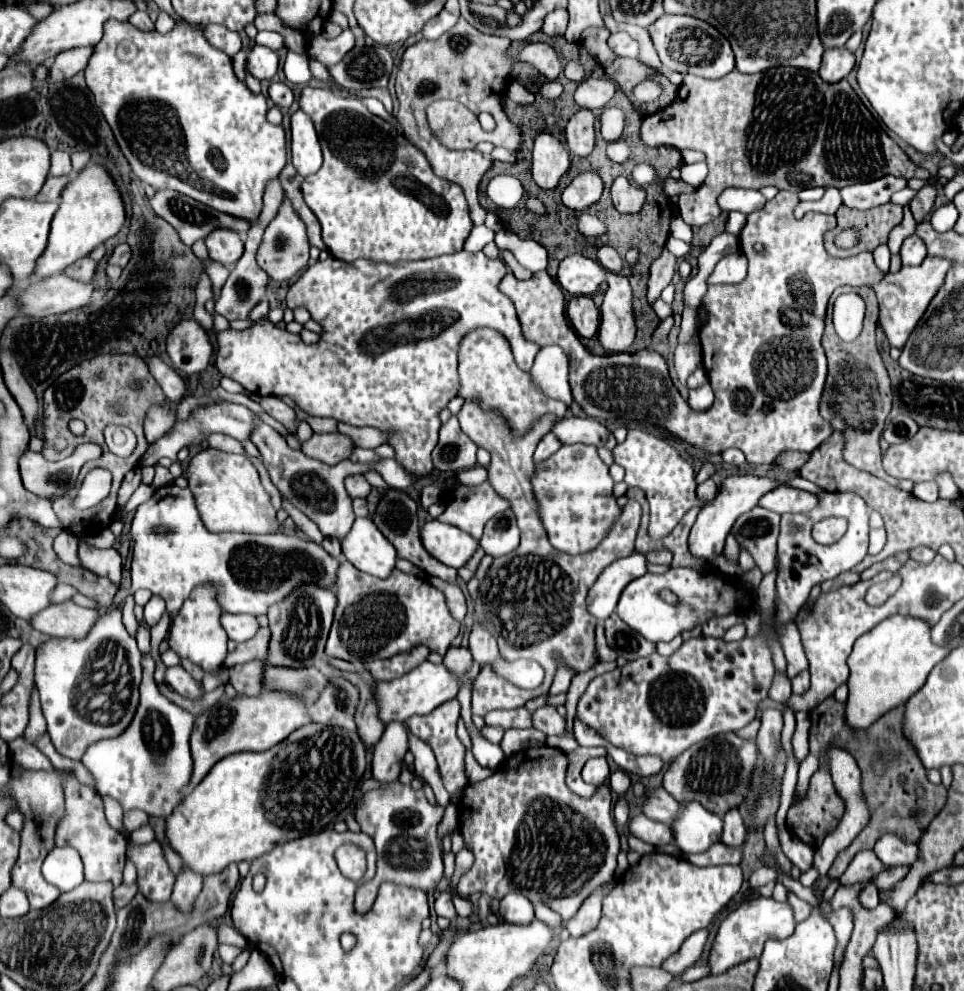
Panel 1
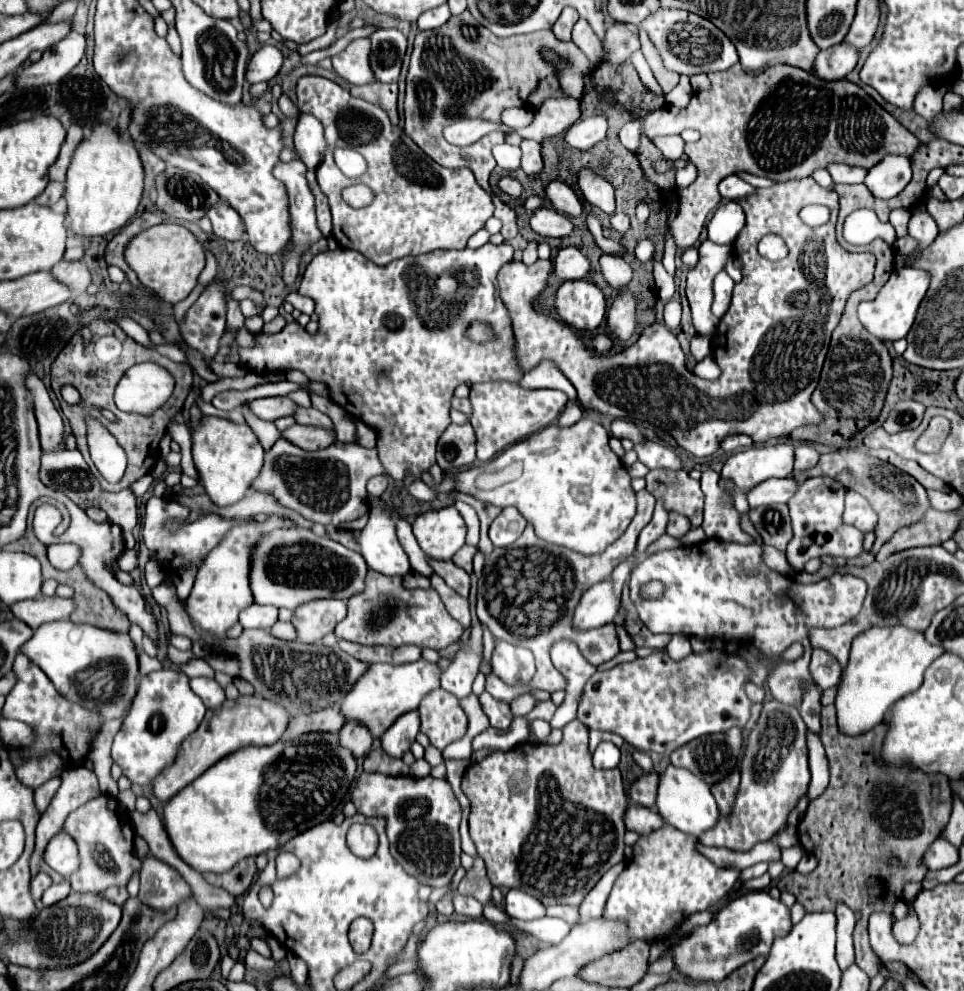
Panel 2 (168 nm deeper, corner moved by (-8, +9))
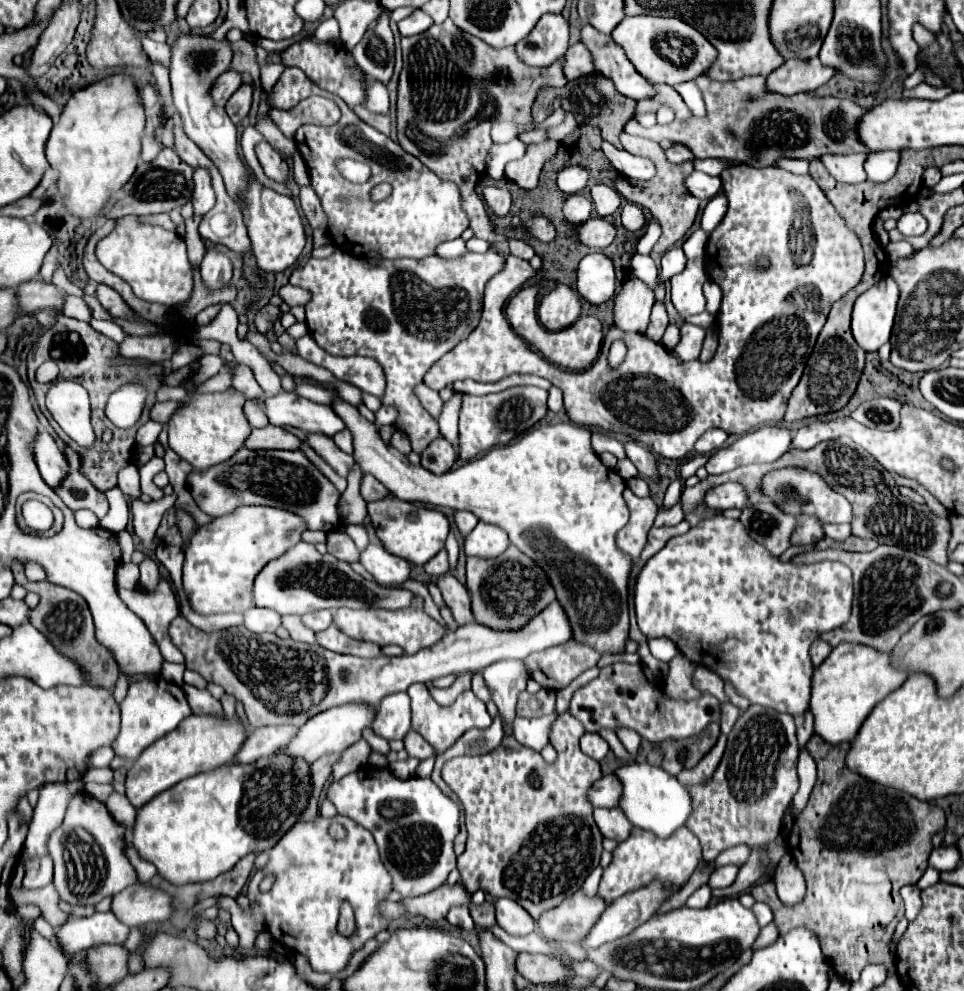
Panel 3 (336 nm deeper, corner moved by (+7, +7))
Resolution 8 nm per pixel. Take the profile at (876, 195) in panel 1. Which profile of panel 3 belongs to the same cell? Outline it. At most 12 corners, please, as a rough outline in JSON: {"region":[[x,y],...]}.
{"region":[[896,150],[872,152],[864,170],[868,180],[886,182],[896,174]]}

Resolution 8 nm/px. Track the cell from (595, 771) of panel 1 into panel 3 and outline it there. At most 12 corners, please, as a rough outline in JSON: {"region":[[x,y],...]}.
{"region":[[586,732],[580,740],[582,752],[594,760],[608,754],[608,744]]}

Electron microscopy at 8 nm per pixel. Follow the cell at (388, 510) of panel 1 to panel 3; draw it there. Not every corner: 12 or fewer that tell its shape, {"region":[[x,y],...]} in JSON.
{"region":[[452,574],[436,586],[458,626],[474,620],[470,594]]}

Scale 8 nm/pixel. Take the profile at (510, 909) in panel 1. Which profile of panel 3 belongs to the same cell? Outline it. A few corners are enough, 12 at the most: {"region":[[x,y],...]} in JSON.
{"region":[[496,900],[496,922],[502,930],[526,936],[532,916],[516,900]]}

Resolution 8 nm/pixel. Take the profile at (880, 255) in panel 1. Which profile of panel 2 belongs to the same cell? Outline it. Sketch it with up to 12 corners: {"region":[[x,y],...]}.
{"region":[[855,210],[843,226],[853,244],[877,237],[896,239],[890,222],[879,222],[873,210]]}

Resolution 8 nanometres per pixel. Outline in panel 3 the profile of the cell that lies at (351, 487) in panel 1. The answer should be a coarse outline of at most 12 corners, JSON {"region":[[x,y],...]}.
{"region":[[364,474],[360,494],[366,502],[380,500],[388,490]]}

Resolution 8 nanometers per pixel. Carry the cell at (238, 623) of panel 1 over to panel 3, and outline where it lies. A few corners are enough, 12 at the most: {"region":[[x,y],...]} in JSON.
{"region":[[270,608],[244,612],[244,628],[250,632],[274,632],[280,614]]}

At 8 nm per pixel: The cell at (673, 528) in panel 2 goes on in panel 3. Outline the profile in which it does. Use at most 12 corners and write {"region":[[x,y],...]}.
{"region":[[658,508],[654,526],[676,526],[684,518],[682,508]]}

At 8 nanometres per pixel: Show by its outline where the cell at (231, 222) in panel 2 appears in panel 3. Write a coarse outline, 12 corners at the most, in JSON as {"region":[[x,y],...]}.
{"region":[[204,168],[194,172],[194,214],[206,216],[216,196],[210,174]]}

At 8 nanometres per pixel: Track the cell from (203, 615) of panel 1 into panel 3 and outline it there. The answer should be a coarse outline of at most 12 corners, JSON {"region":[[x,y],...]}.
{"region":[[240,506],[186,546],[198,614],[254,606],[260,568],[300,540],[300,516]]}

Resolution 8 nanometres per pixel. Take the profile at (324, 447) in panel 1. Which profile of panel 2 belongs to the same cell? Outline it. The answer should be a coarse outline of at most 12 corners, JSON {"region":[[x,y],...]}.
{"region":[[301,426],[285,428],[281,438],[303,450],[335,442],[333,432]]}

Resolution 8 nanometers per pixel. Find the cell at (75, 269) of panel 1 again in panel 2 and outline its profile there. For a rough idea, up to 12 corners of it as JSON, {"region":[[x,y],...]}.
{"region":[[61,260],[49,272],[75,294],[85,292],[91,274],[83,262]]}

